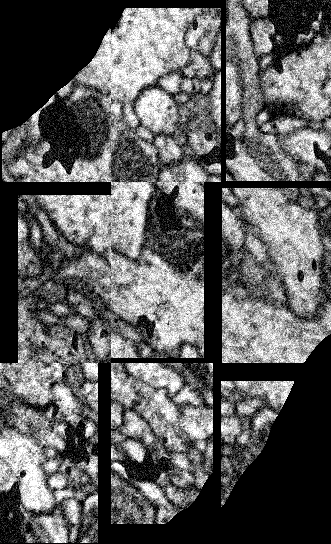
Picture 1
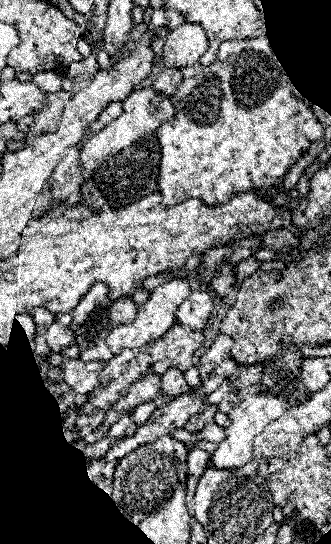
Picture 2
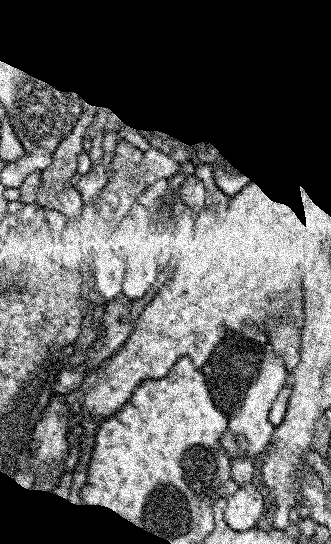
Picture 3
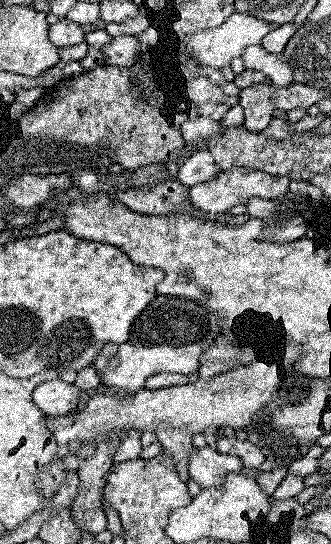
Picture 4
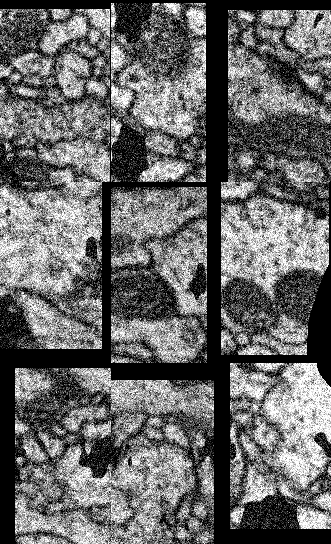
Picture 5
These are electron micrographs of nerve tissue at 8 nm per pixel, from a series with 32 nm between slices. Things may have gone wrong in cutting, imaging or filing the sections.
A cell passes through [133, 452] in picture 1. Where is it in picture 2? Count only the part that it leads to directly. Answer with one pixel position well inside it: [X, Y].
[140, 414]

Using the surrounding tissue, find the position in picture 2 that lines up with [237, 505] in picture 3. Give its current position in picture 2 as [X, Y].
[189, 50]

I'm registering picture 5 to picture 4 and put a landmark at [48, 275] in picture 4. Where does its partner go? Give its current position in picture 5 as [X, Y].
[269, 239]

